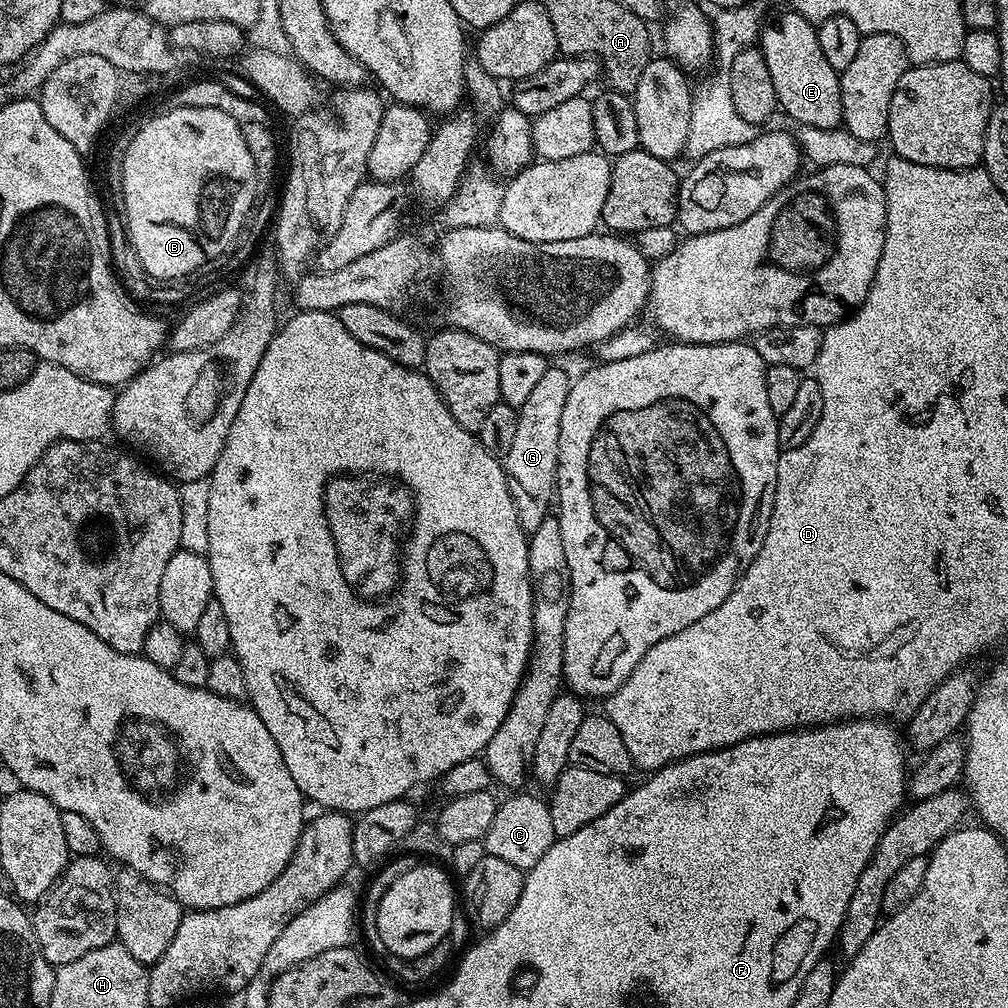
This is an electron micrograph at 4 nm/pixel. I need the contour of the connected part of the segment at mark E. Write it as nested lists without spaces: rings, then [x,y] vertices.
[[[791,10],[779,13],[773,24],[765,23],[758,37],[760,53],[766,58],[766,66],[770,70],[770,78],[774,81],[774,94],[777,105],[792,120],[797,120],[797,125],[805,128],[839,129],[842,124],[842,102],[840,101],[840,73],[826,62],[822,55],[822,46],[818,46],[816,37],[817,25],[811,20],[802,18],[802,14]]]

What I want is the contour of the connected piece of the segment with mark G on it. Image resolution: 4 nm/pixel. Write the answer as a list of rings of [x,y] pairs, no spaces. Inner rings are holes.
[[[549,366],[545,376],[534,385],[534,391],[518,409],[518,431],[514,442],[502,458],[504,473],[508,475],[508,489],[514,498],[514,510],[518,510],[518,522],[525,533],[538,530],[538,526],[550,514],[548,503],[553,503],[558,470],[558,442],[562,434],[562,410],[566,398],[570,398],[573,377],[562,369]]]

